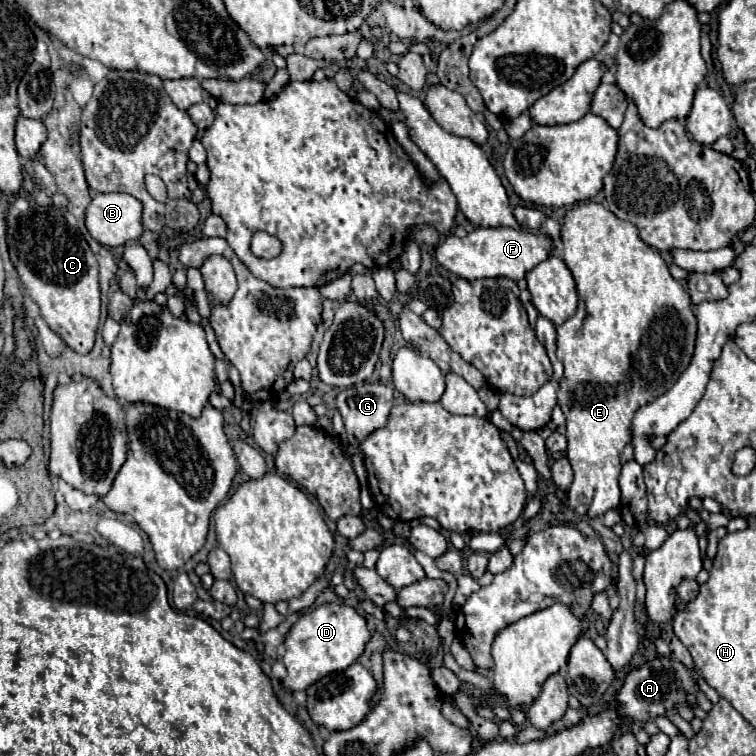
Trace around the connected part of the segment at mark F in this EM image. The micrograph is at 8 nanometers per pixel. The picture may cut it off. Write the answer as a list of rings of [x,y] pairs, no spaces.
[[[494,227],[494,229],[474,229],[464,239],[456,235],[448,235],[444,243],[436,249],[436,259],[442,267],[450,273],[464,277],[468,281],[486,279],[486,277],[508,277],[512,281],[520,281],[532,267],[540,261],[548,259],[554,249],[554,241],[540,233],[528,229],[508,229],[508,227]]]

